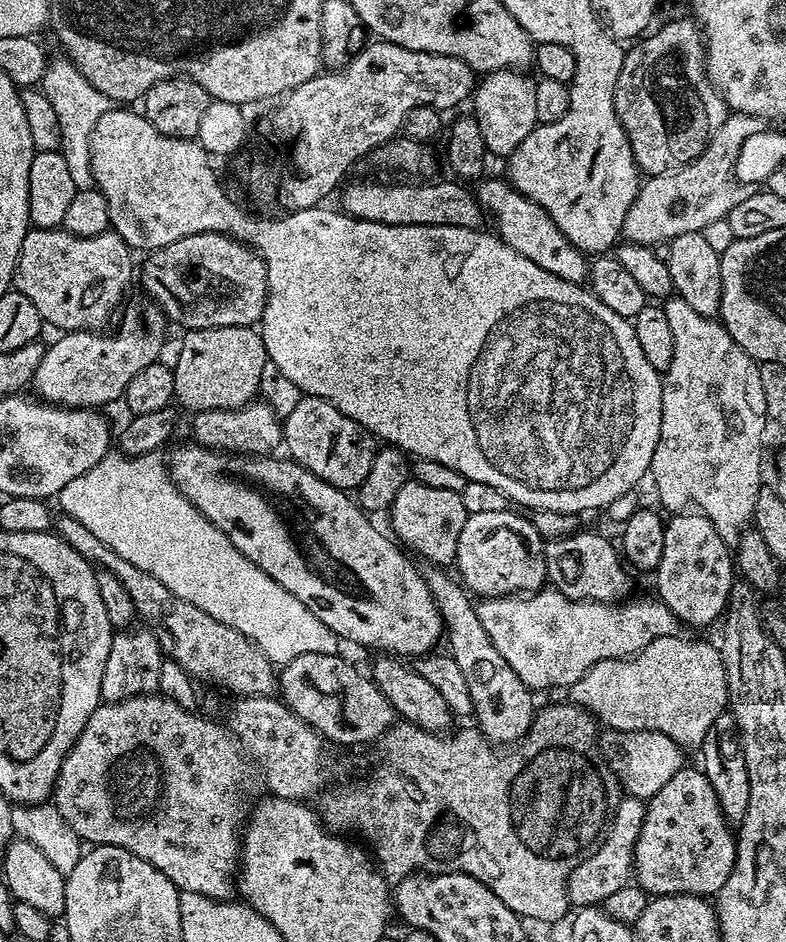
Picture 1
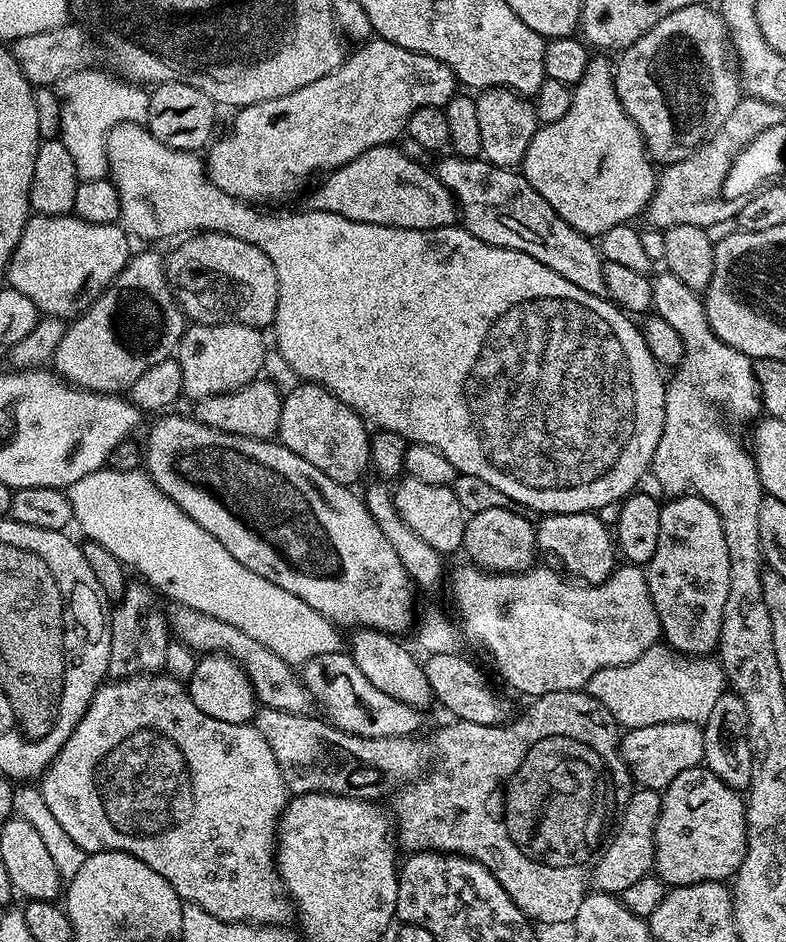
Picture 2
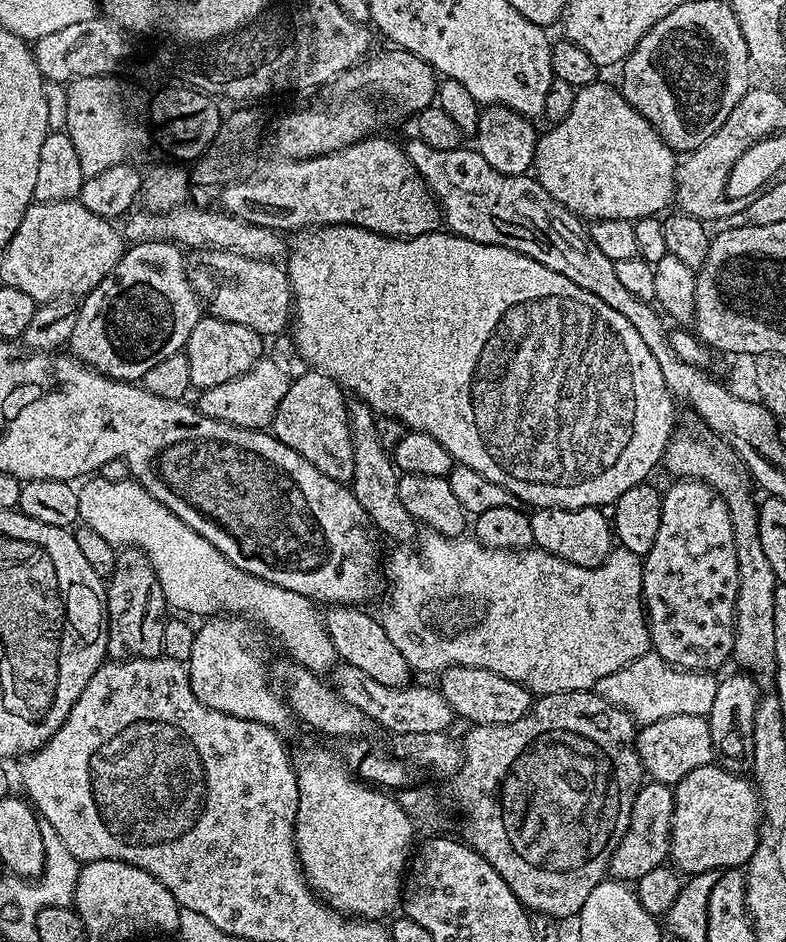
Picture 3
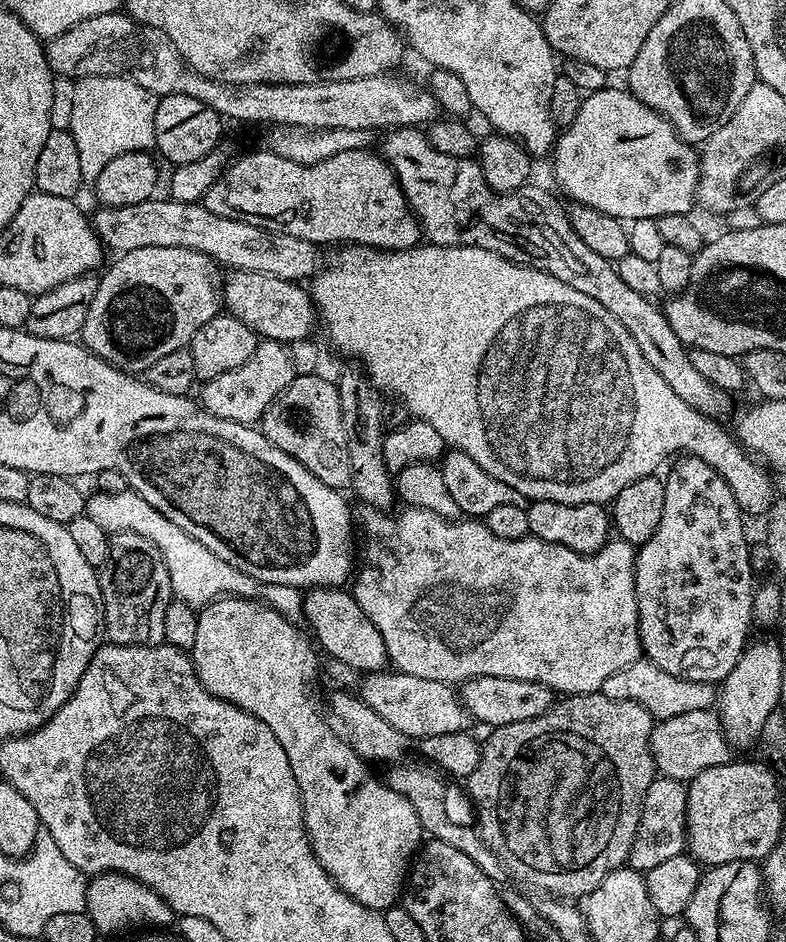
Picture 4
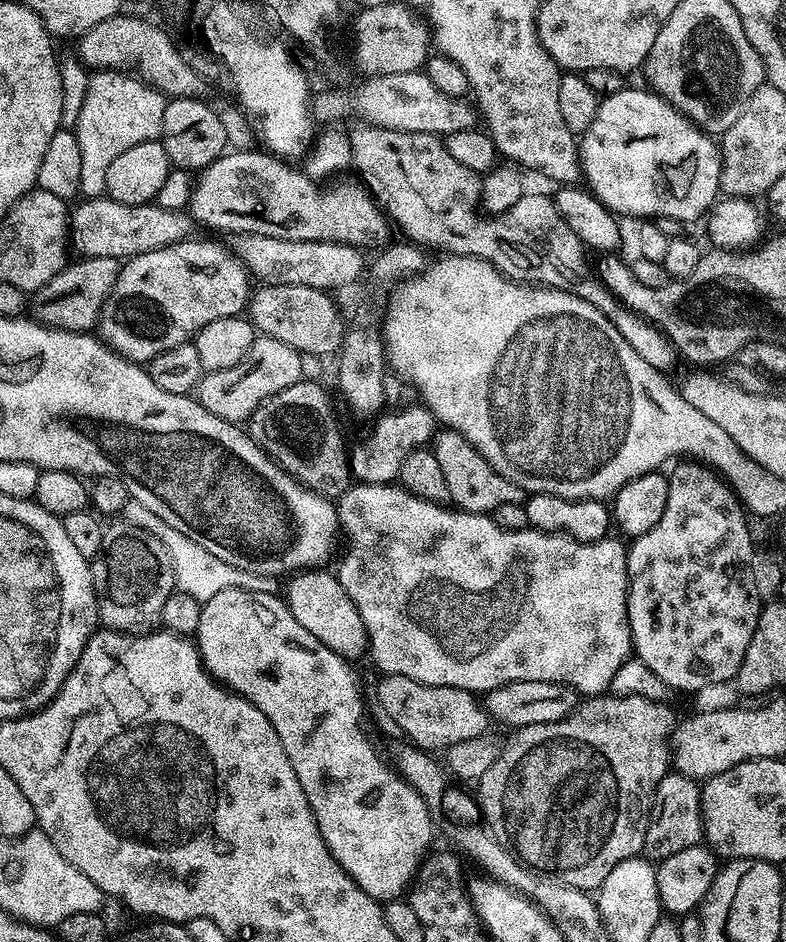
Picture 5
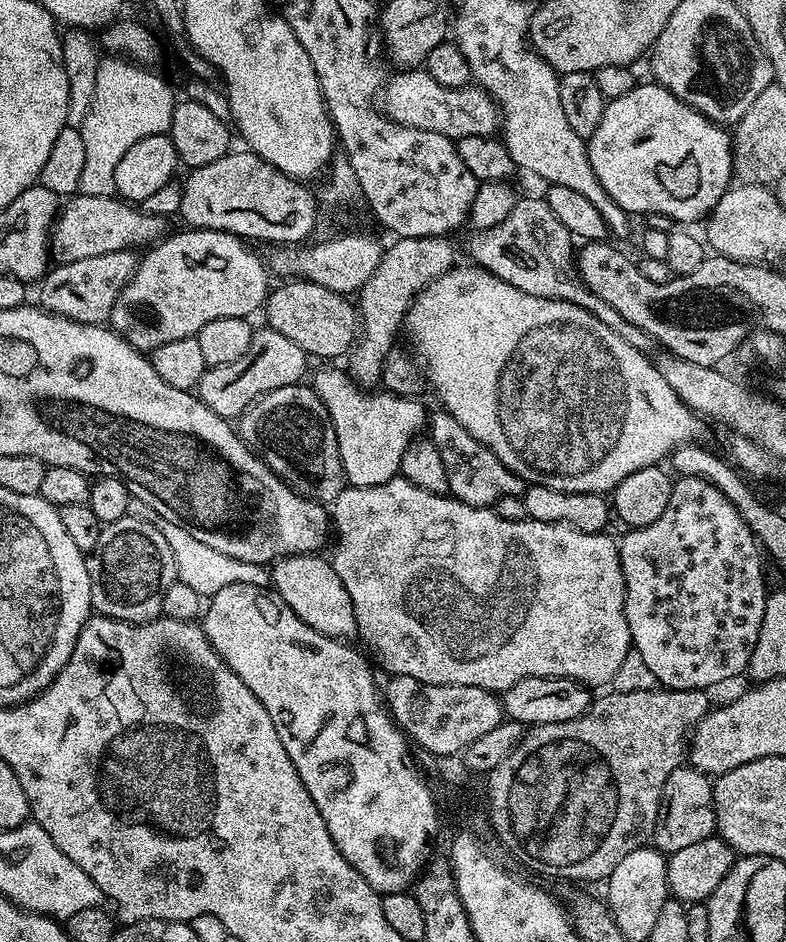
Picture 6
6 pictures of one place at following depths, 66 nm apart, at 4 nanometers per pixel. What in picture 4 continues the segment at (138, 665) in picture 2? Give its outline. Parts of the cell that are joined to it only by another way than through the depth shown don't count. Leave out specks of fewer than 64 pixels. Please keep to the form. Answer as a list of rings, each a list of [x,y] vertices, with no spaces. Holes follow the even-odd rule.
[[[113,532],[108,542],[108,557],[98,569],[100,593],[104,603],[103,631],[114,644],[163,644],[166,606],[174,598],[170,586],[170,570],[162,562],[162,554],[150,538],[133,532]]]

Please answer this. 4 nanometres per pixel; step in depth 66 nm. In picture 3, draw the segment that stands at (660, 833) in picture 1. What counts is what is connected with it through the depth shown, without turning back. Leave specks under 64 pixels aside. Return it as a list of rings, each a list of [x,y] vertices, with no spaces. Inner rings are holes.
[[[713,762],[706,766],[698,766],[698,770],[690,770],[686,778],[675,784],[674,791],[676,806],[672,819],[671,863],[684,874],[721,872],[724,868],[743,869],[752,859],[760,841],[762,801],[757,785],[751,779],[728,772],[720,767],[719,763]]]

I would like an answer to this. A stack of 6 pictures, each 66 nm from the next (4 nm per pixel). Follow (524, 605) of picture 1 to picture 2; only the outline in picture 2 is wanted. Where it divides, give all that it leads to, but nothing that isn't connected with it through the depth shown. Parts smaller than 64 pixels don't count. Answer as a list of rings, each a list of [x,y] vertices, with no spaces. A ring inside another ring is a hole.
[[[464,562],[450,576],[452,600],[460,611],[465,634],[478,647],[488,651],[501,678],[514,691],[521,692],[527,698],[535,698],[551,692],[583,689],[590,678],[598,674],[598,670],[634,662],[634,658],[646,654],[646,650],[661,639],[660,615],[650,598],[648,577],[643,567],[621,563],[601,584],[573,582],[555,567],[540,567],[533,566],[526,572],[493,574],[471,562]]]

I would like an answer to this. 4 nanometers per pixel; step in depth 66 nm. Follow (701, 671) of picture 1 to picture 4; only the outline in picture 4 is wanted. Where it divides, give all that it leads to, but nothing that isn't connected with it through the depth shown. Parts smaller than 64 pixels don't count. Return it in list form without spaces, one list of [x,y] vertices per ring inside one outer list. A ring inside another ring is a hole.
[[[647,658],[635,660],[630,666],[618,670],[618,674],[610,674],[610,678],[602,682],[600,691],[606,698],[638,702],[638,706],[642,706],[657,721],[674,718],[678,714],[690,714],[690,710],[709,710],[718,700],[718,692],[713,685],[690,682],[686,678],[666,674],[666,670]]]

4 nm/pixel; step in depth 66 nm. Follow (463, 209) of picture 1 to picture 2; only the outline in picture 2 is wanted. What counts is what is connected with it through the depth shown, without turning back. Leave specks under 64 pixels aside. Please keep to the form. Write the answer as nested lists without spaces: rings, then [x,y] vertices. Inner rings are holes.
[[[379,144],[366,154],[358,154],[346,166],[333,168],[323,177],[324,180],[312,192],[311,207],[318,212],[342,214],[342,218],[350,218],[354,222],[366,222],[391,228],[406,230],[434,230],[435,228],[451,228],[457,223],[458,209],[456,200],[448,187],[436,177],[435,171],[423,168],[416,160],[403,156],[392,144]]]

